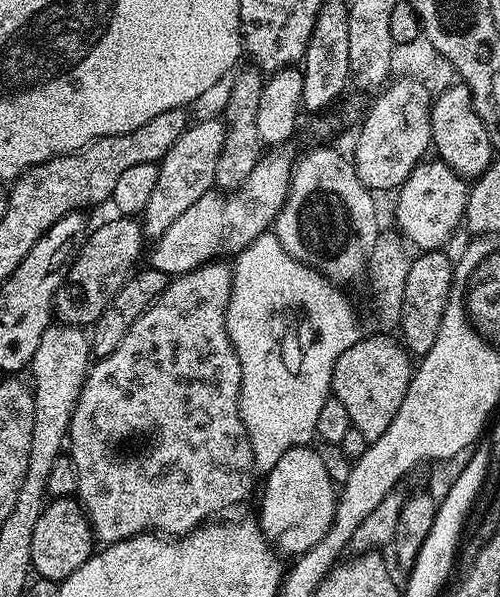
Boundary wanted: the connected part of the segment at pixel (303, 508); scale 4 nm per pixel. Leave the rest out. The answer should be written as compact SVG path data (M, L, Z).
M311 446L288 449L265 478L259 525L270 546L281 556L296 556L315 548L315 544L327 536L337 507L335 483L327 474L318 451Z

